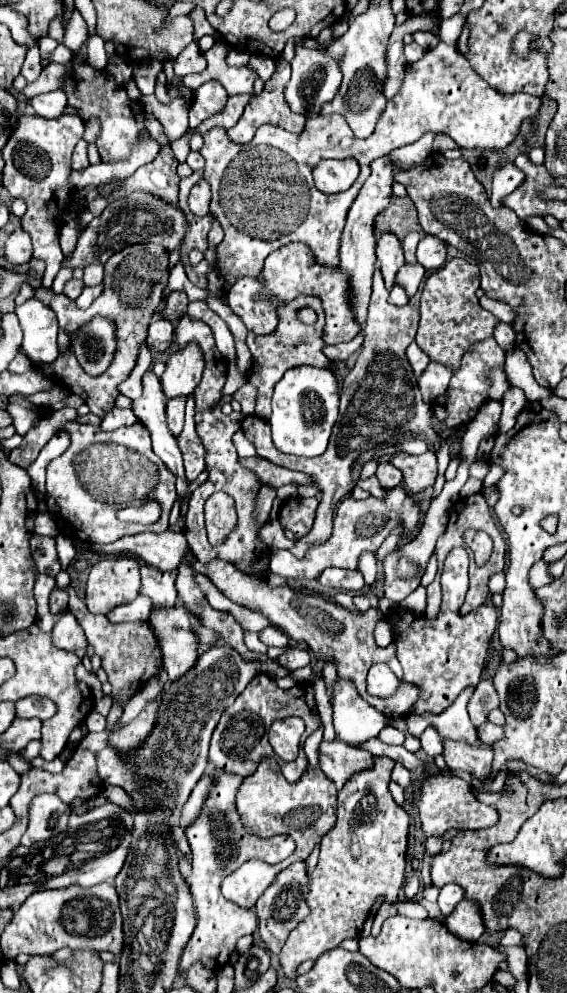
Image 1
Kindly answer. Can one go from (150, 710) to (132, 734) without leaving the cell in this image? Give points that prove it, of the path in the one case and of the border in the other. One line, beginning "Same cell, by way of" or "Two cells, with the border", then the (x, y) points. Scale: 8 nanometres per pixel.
Same cell, by way of (145, 723)

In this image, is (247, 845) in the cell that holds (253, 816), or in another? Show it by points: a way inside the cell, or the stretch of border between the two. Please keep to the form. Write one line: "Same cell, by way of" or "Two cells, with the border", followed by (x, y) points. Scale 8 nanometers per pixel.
Two cells, with the border (236, 795), (235, 803), (240, 815), (240, 822), (249, 835), (258, 835), (262, 838), (278, 835)

